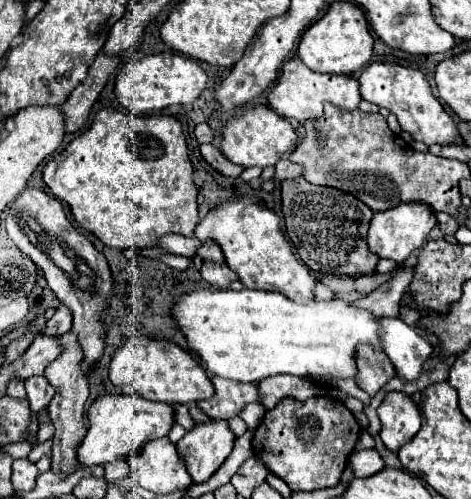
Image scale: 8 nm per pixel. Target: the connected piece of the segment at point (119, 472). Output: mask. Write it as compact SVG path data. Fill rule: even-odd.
M119 459L119 461L115 461L115 463L105 465L105 479L107 479L109 483L121 481L121 479L129 477L129 473L131 473L131 467L129 467L127 459Z

